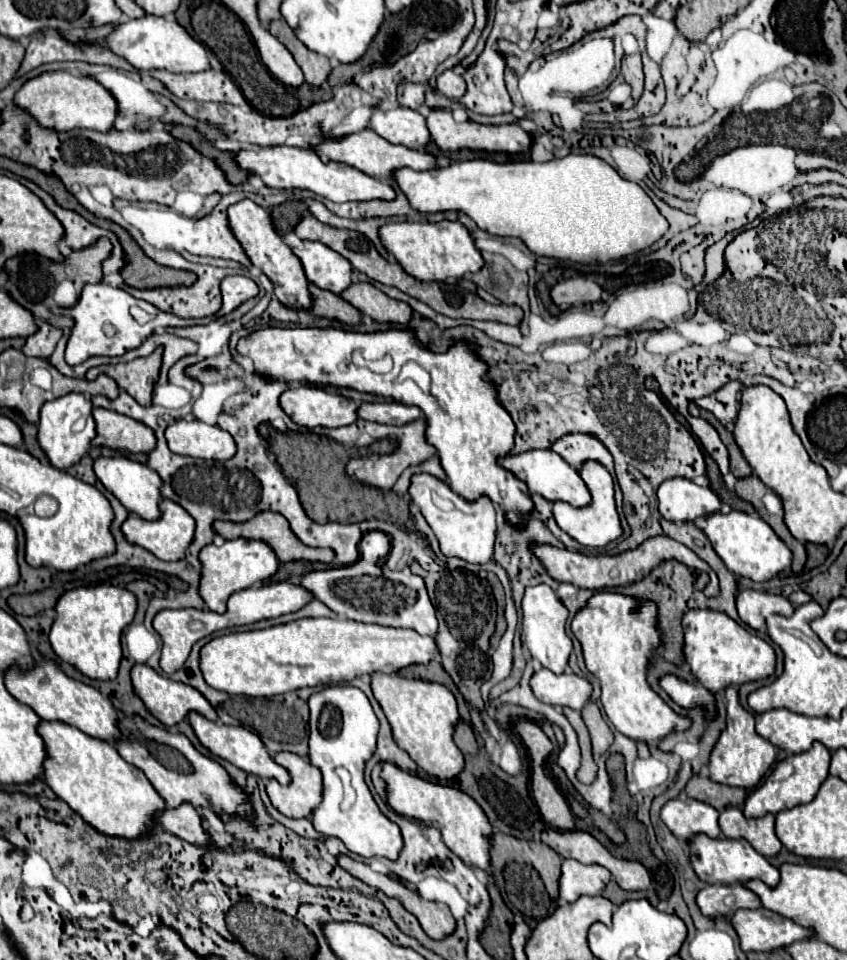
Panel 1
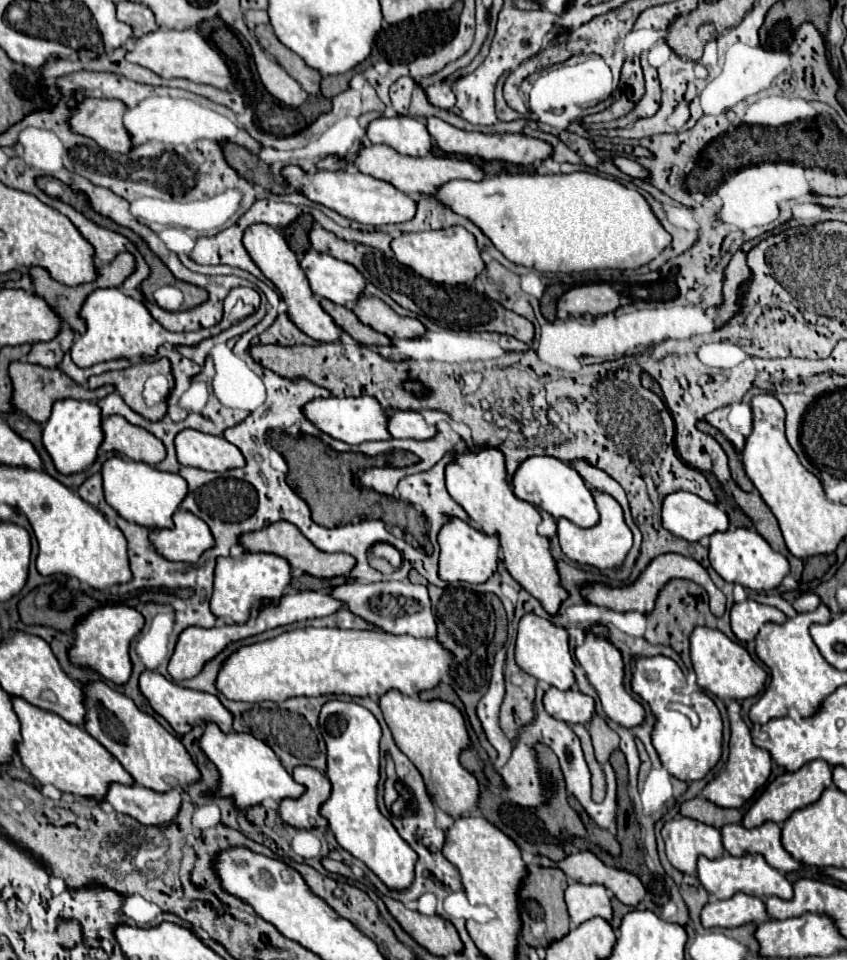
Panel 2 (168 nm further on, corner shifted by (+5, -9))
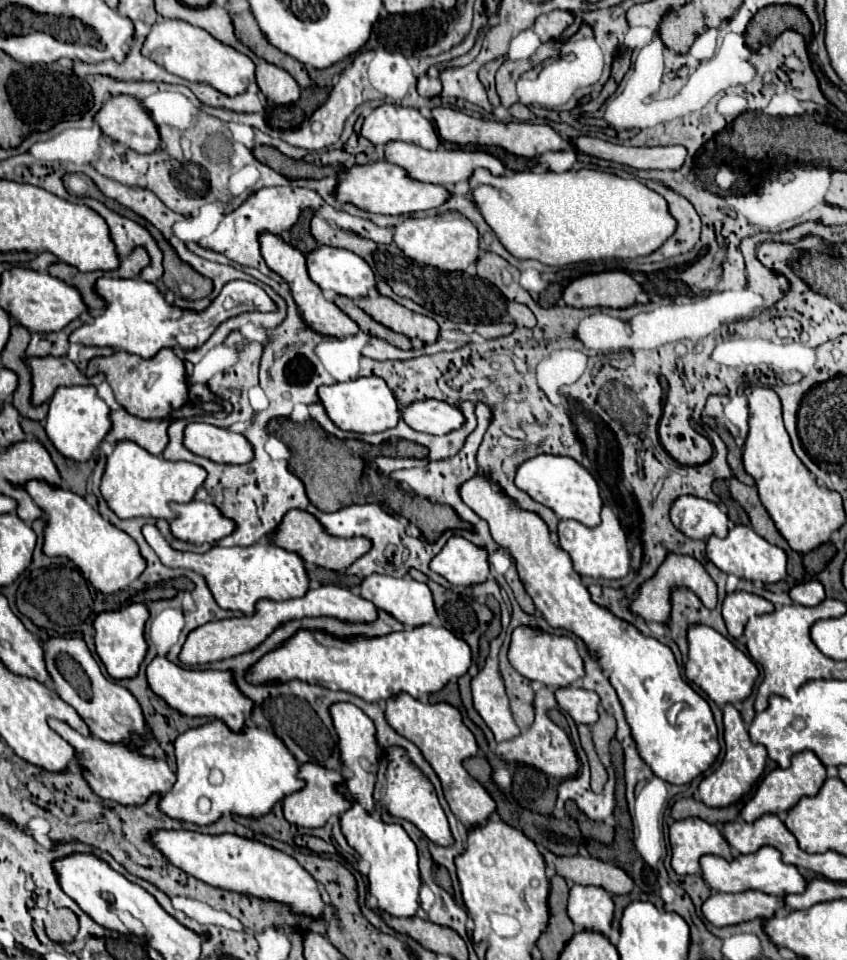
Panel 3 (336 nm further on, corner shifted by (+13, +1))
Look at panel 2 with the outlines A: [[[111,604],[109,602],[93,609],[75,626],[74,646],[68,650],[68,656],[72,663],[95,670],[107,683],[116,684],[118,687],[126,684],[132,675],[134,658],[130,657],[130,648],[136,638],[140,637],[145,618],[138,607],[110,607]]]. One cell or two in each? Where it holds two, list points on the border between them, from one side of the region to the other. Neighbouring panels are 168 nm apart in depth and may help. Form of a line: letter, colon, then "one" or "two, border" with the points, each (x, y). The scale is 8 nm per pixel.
A: one

